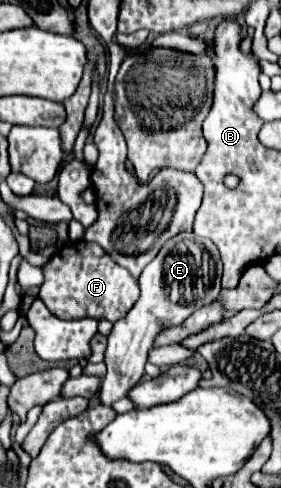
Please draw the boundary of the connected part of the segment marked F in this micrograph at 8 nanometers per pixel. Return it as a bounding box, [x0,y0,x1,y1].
[39,241,139,323]

